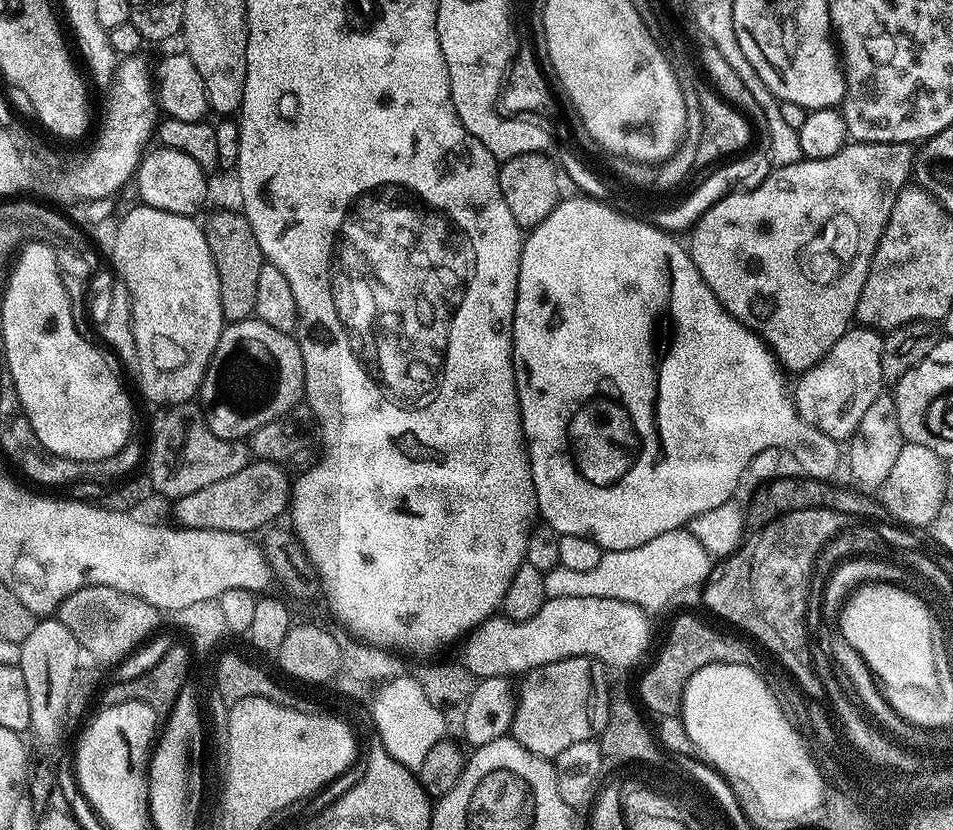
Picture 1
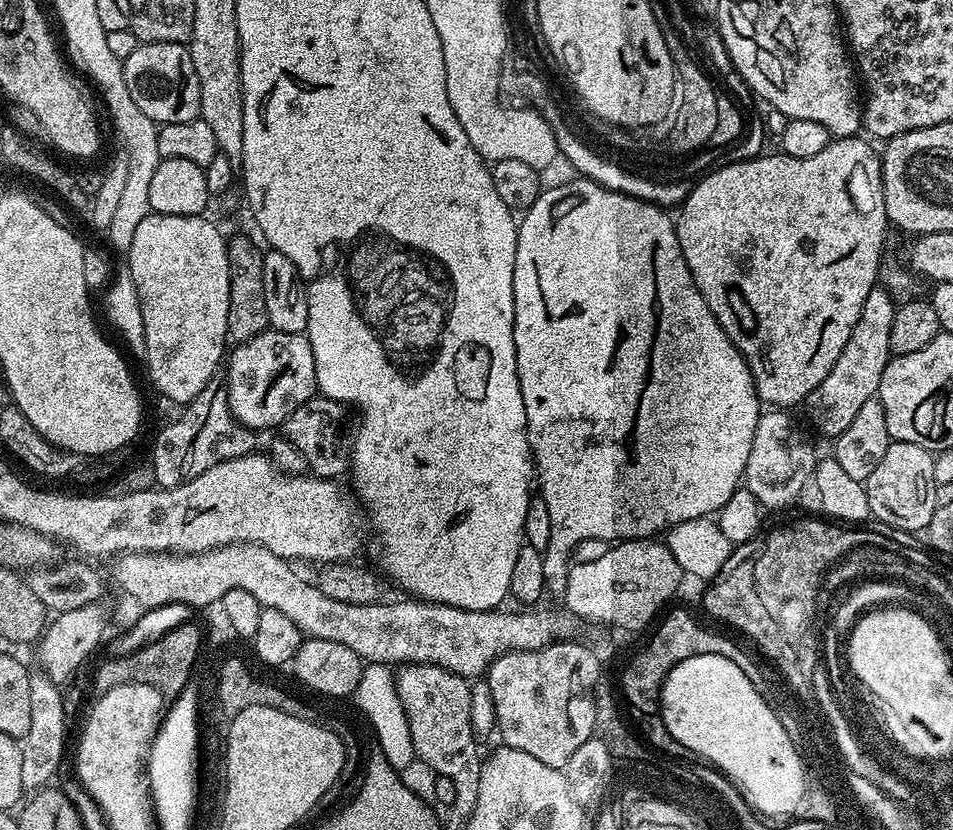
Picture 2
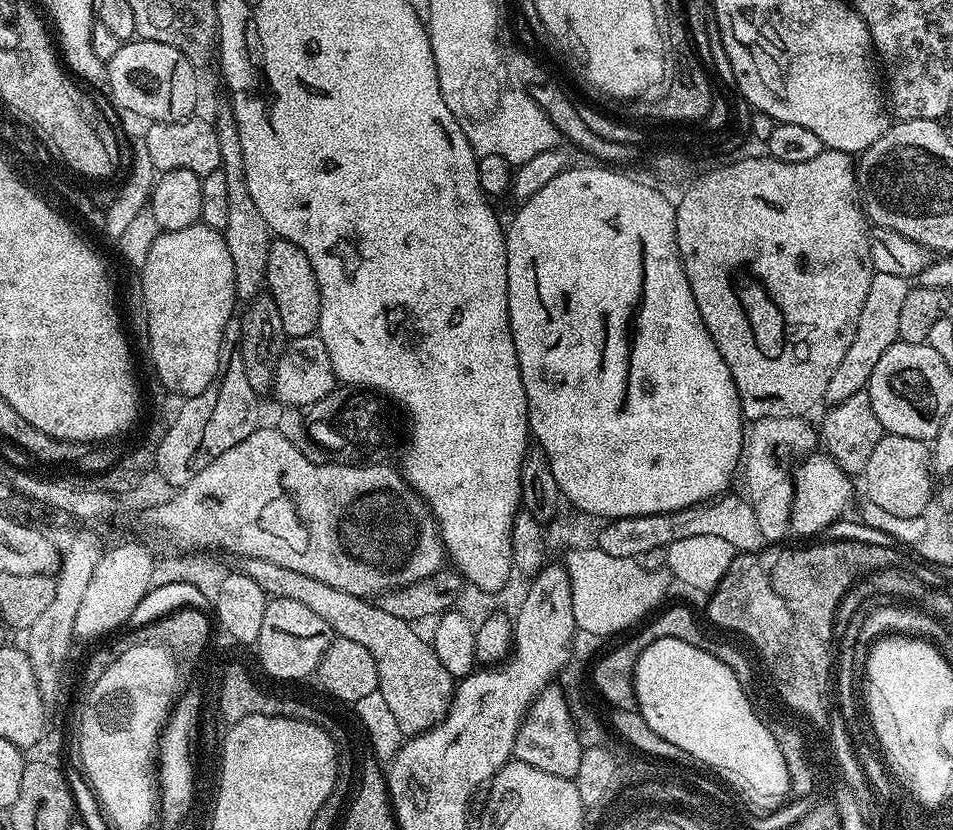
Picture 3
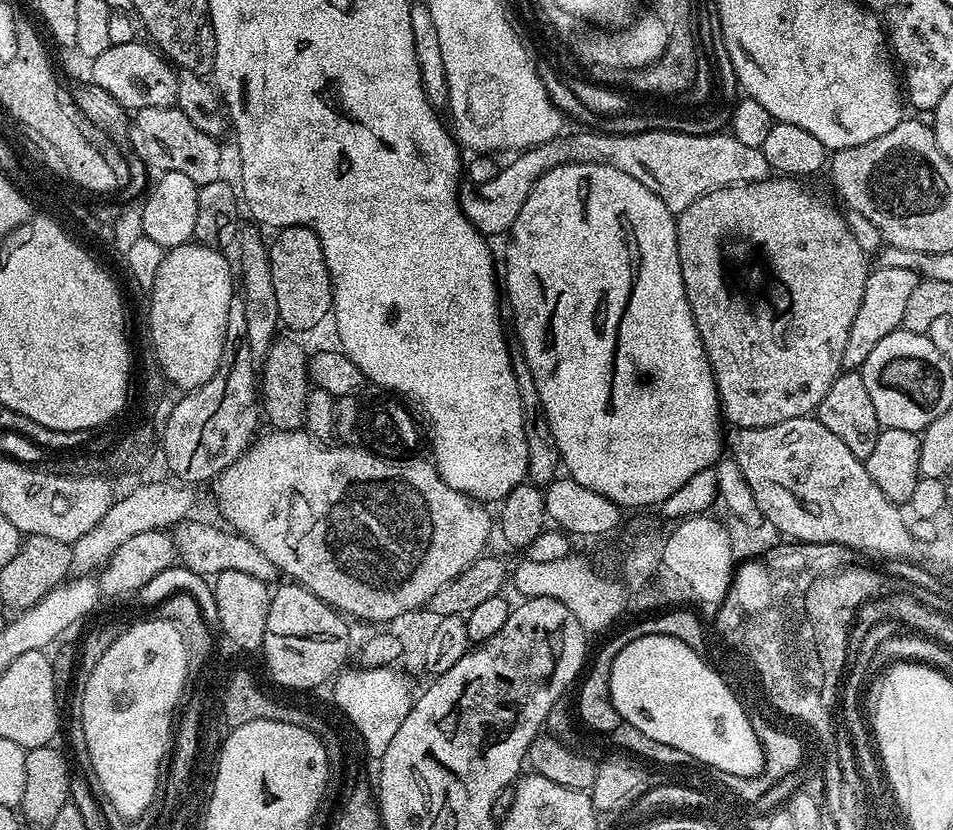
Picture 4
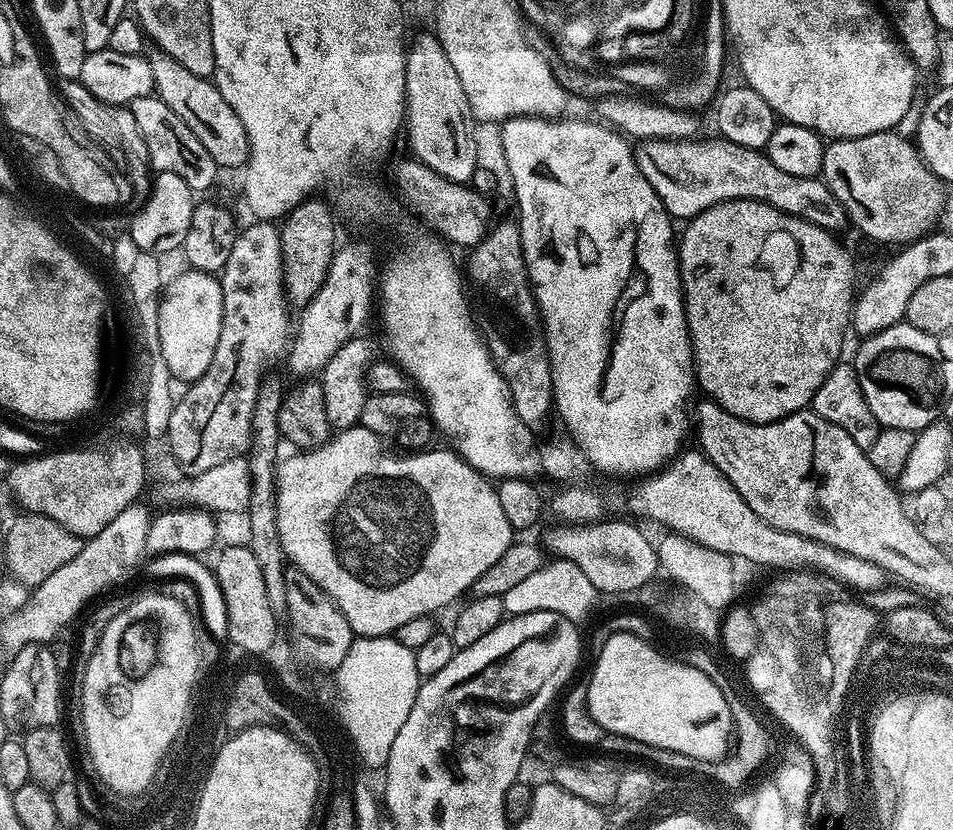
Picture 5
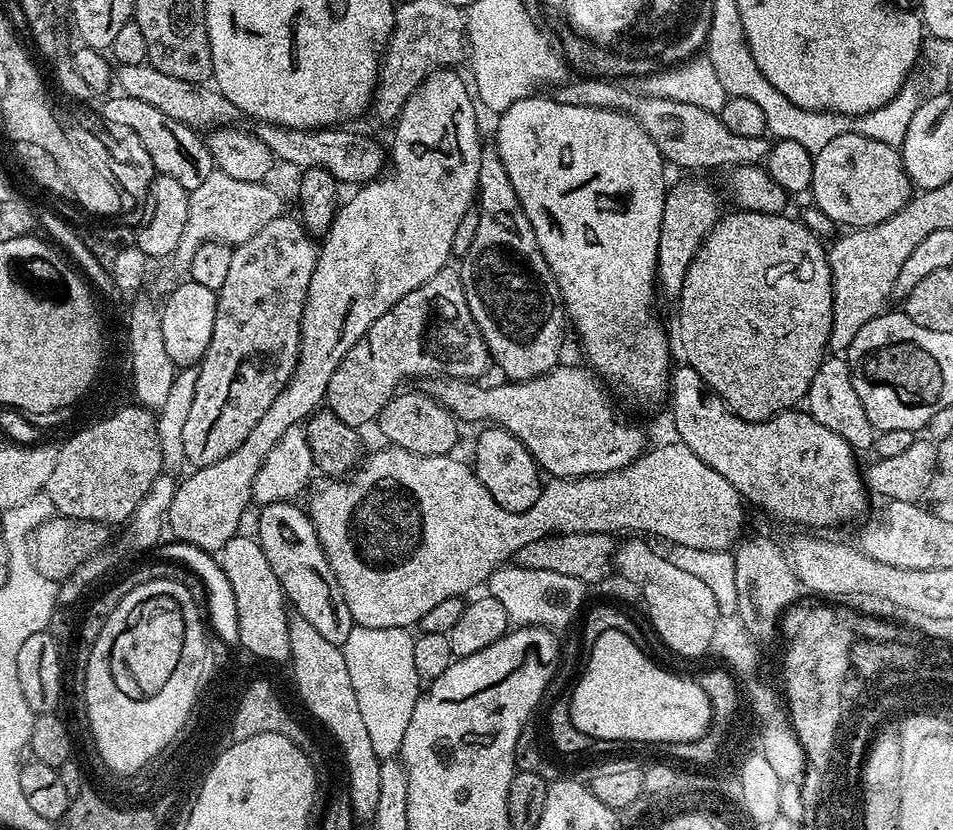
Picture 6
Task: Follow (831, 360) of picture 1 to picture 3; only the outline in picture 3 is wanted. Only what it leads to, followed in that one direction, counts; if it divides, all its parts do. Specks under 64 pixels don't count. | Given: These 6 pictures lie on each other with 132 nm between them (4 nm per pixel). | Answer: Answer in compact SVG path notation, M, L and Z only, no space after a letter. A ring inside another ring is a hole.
M872 273L870 294L866 294L866 303L863 304L862 315L858 318L858 331L854 334L854 342L850 342L850 350L846 350L838 370L834 370L830 383L826 385L823 399L825 405L846 402L846 398L867 389L870 374L874 374L874 366L878 366L882 354L886 354L886 350L890 350L890 346L900 340L898 317L909 287L909 281L898 278L898 274Z

